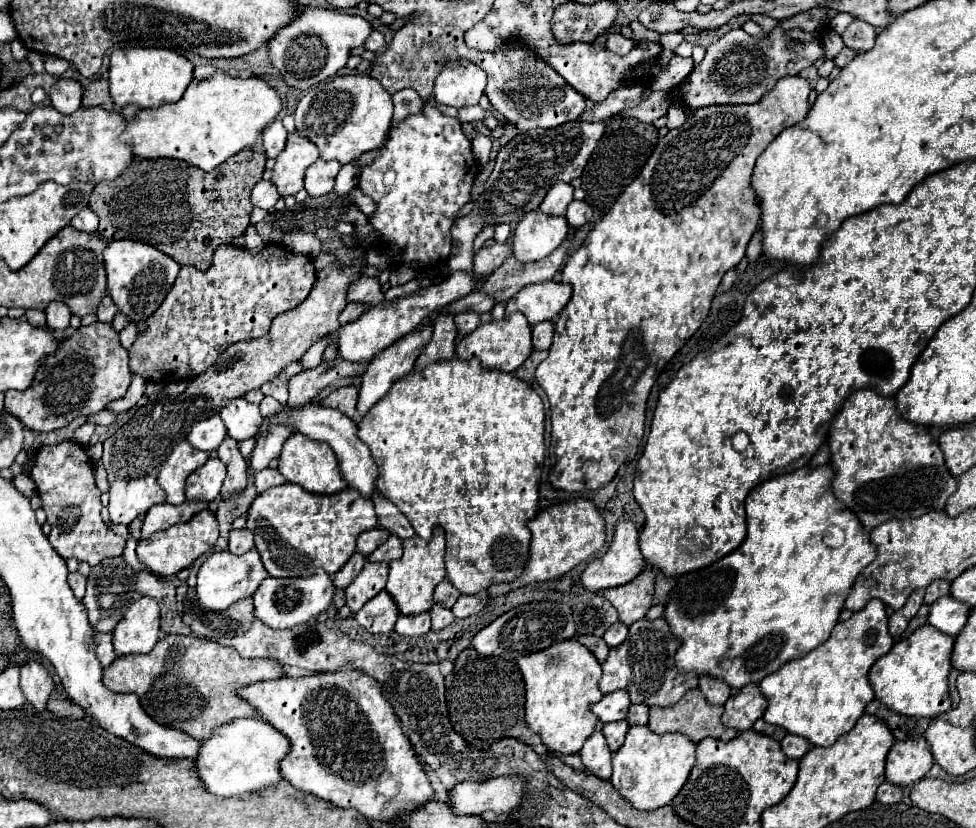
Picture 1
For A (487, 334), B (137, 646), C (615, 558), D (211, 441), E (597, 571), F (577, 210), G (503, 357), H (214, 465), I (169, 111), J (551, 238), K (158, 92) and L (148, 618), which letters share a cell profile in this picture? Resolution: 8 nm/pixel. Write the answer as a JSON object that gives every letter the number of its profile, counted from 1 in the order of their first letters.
{"A":1,"B":2,"C":3,"D":4,"E":3,"F":5,"G":1,"H":6,"I":7,"J":8,"K":9,"L":2}

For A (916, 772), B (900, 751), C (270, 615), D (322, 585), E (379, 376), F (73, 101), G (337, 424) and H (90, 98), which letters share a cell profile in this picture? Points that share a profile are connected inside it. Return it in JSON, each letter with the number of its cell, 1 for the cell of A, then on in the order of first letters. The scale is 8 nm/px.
{"A":1,"B":1,"C":2,"D":2,"E":3,"F":4,"G":5,"H":6}

